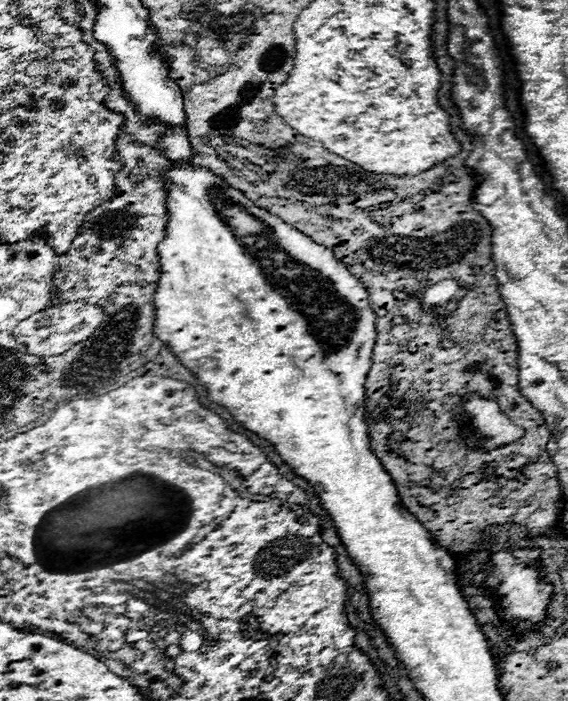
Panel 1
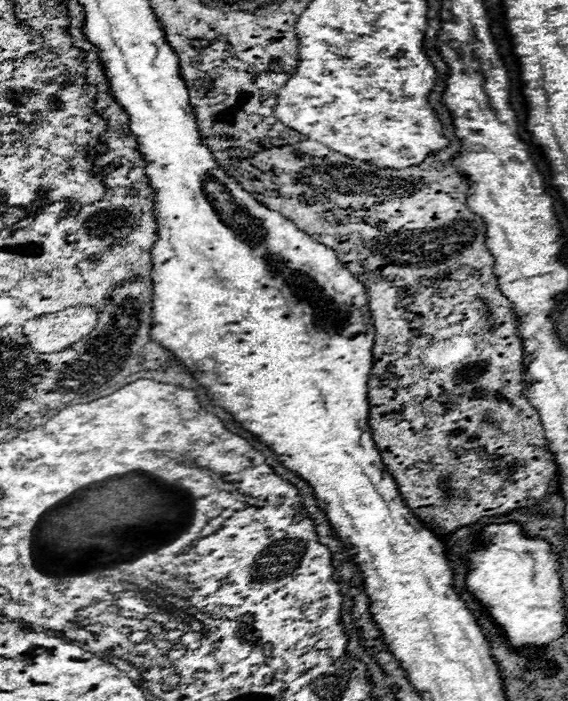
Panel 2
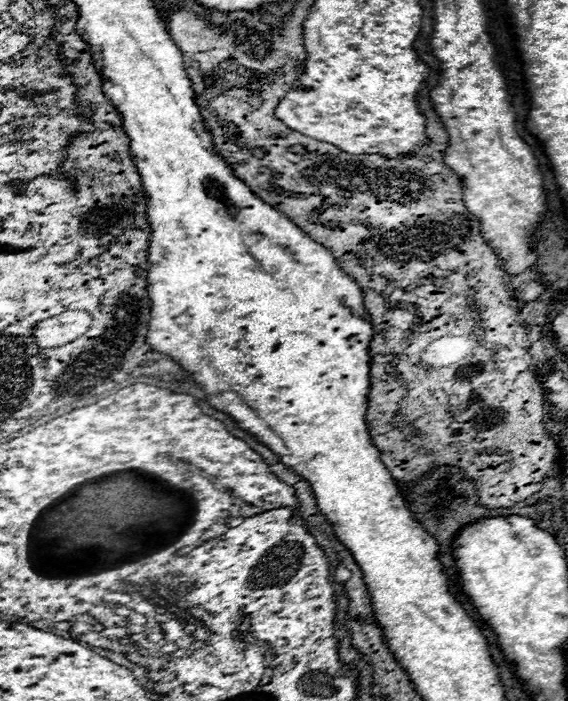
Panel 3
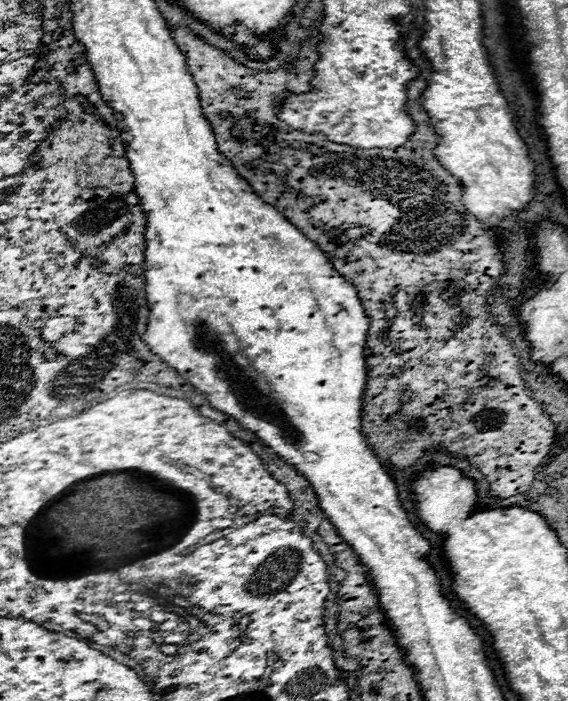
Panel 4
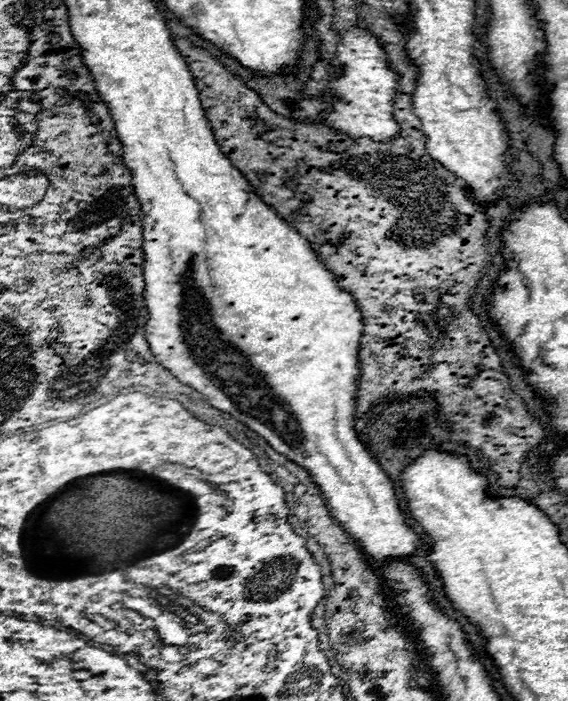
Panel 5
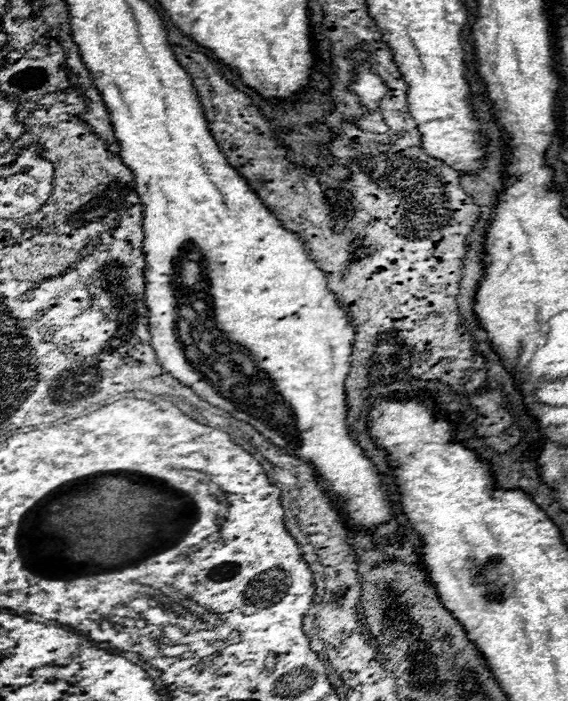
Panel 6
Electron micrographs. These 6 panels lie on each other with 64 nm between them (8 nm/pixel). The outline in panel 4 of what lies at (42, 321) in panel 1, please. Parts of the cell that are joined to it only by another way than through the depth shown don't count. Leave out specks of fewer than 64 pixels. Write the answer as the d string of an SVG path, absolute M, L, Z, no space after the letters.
M60 316L60 318L50 318L48 322L46 322L46 326L42 328L42 338L46 340L46 342L54 342L56 338L60 338L62 334L66 334L66 332L70 332L72 328L74 328L74 318L70 318L70 316Z

